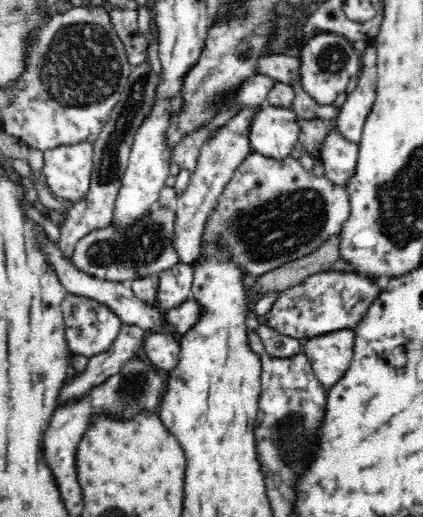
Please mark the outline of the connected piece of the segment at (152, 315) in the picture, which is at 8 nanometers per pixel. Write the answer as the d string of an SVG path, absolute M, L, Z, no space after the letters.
M34 221L34 245L36 245L36 251L46 259L61 285L69 294L85 296L104 303L121 318L123 324L137 325L144 330L163 324L163 312L156 306L145 305L142 301L139 301L133 293L131 281L113 282L97 278L95 274L91 275L89 272L81 270L79 266L75 266L75 262L71 260L70 256L65 255L57 241L49 239L45 227L41 223L37 223L37 221Z

